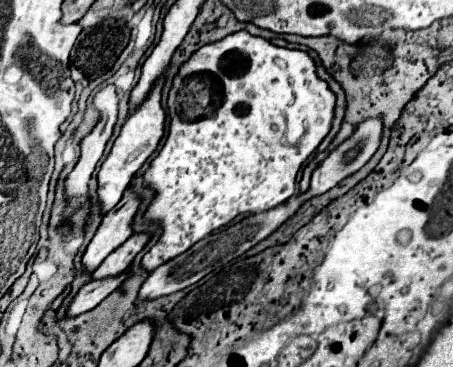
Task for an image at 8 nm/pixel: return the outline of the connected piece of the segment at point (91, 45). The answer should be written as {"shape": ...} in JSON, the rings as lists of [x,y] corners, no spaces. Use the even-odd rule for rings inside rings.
{"shape":[[[104,19],[98,27],[84,29],[70,53],[74,81],[96,79],[110,71],[130,41],[124,19]]]}

